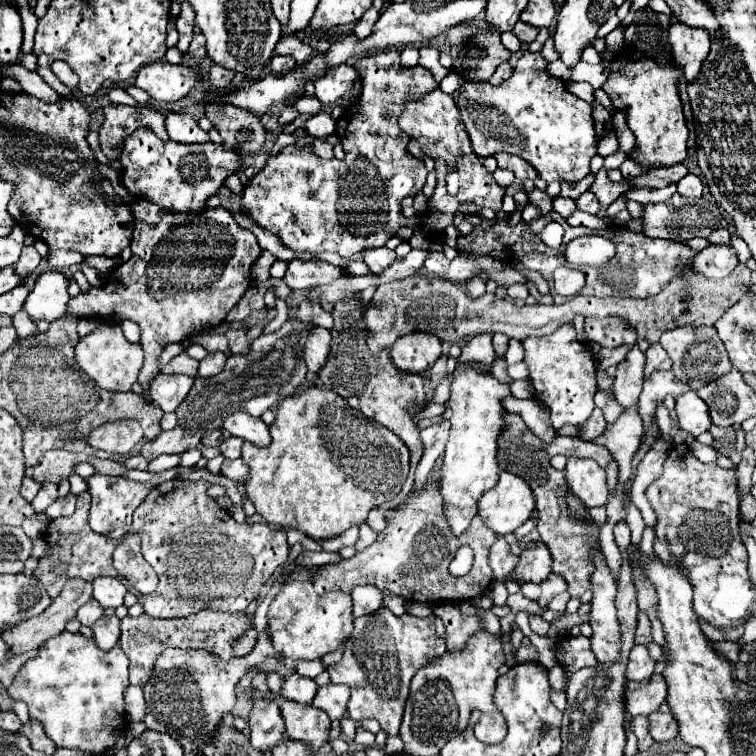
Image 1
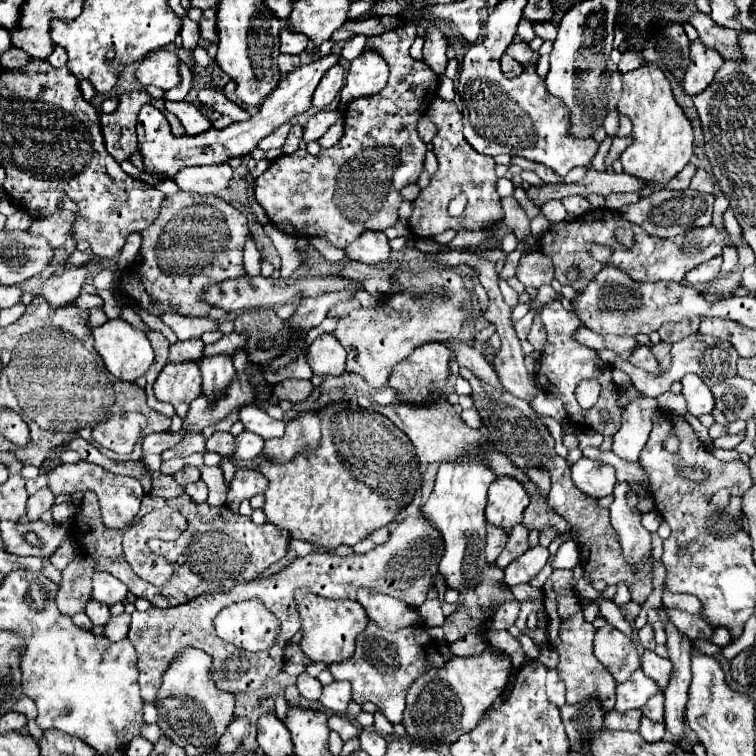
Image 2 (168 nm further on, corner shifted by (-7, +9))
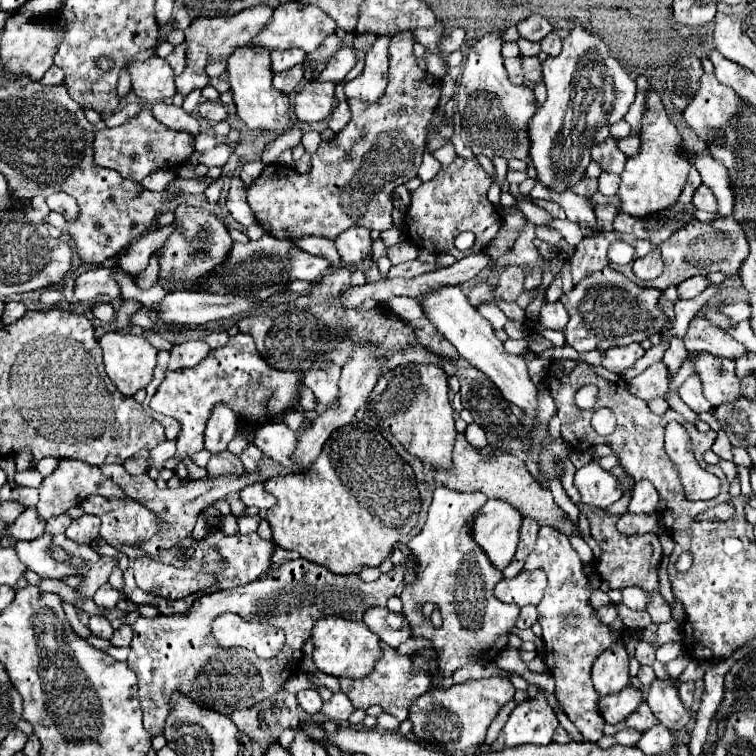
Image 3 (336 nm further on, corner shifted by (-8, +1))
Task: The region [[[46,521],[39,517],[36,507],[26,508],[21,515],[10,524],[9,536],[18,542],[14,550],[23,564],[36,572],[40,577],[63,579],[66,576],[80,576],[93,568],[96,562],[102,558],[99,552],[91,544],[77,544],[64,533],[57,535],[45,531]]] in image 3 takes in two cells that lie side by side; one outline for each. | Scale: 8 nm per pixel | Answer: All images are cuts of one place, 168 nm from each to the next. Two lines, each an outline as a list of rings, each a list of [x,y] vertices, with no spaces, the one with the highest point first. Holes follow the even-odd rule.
[[[36,507],[26,508],[21,515],[10,524],[9,536],[17,541],[34,540],[45,533],[46,521],[39,517]]]
[[[45,531],[42,536],[34,540],[22,540],[16,543],[14,550],[23,564],[36,572],[40,577],[63,579],[66,576],[80,576],[93,568],[96,562],[102,558],[99,552],[91,544],[77,544],[69,539],[64,533],[57,535],[49,534]]]

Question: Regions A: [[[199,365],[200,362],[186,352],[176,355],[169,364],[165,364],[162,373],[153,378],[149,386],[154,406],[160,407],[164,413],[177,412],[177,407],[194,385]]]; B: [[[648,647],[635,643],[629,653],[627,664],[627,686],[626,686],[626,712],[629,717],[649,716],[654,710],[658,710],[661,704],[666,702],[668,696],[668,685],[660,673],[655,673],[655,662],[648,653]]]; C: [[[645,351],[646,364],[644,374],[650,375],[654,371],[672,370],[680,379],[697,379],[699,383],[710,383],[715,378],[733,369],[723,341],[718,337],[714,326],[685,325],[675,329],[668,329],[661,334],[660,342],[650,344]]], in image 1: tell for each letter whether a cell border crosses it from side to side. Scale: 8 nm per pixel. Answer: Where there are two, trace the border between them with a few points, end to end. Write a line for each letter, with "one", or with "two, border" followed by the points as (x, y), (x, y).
A: two, border (162, 373), (181, 373), (193, 378)
B: two, border (654, 672), (647, 679), (628, 680)
C: two, border (660, 342), (669, 354), (672, 369)

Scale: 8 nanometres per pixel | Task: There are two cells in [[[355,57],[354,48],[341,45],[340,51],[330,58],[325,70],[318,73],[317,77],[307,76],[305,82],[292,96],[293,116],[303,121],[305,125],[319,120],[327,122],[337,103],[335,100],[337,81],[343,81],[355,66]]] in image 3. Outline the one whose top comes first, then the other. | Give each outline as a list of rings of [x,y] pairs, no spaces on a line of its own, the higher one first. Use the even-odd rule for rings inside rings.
[[[341,45],[340,51],[337,51],[333,57],[330,58],[325,70],[318,73],[317,77],[307,76],[306,83],[323,84],[330,81],[343,81],[351,68],[355,66],[356,55],[354,48]]]
[[[337,81],[324,82],[323,84],[310,84],[303,82],[292,96],[292,114],[295,118],[303,121],[305,125],[309,122],[327,122],[334,105],[335,86]]]

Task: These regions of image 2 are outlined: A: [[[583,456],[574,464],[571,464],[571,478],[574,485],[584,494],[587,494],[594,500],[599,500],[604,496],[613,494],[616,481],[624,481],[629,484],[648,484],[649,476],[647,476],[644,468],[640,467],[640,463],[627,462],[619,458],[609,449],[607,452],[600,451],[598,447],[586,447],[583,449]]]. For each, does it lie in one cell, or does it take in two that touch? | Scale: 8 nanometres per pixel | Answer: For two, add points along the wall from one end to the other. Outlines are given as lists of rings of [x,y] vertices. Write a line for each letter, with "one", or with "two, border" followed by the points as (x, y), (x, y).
A: two, border (583, 456), (599, 459), (603, 463), (609, 464), (613, 468), (617, 480)

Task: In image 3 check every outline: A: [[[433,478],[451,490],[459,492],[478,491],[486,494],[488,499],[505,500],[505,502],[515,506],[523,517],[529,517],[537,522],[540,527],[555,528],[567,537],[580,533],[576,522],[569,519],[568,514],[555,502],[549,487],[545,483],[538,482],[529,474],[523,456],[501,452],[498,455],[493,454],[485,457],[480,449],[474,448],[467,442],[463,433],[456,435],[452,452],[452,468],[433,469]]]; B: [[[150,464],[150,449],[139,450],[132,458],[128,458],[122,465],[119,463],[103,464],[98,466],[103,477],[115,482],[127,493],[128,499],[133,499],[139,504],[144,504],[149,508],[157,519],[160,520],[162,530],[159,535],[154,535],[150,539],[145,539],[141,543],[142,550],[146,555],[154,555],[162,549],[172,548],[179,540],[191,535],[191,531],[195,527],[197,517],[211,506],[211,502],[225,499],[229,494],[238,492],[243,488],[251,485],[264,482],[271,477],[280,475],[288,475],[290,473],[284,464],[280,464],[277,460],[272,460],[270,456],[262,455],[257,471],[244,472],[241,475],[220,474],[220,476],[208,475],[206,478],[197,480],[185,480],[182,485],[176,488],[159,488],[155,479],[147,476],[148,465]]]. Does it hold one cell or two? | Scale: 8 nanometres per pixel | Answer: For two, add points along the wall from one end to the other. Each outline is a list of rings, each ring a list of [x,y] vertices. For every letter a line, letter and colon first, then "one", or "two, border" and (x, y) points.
A: one
B: two, border (122, 464), (133, 475), (145, 474)

